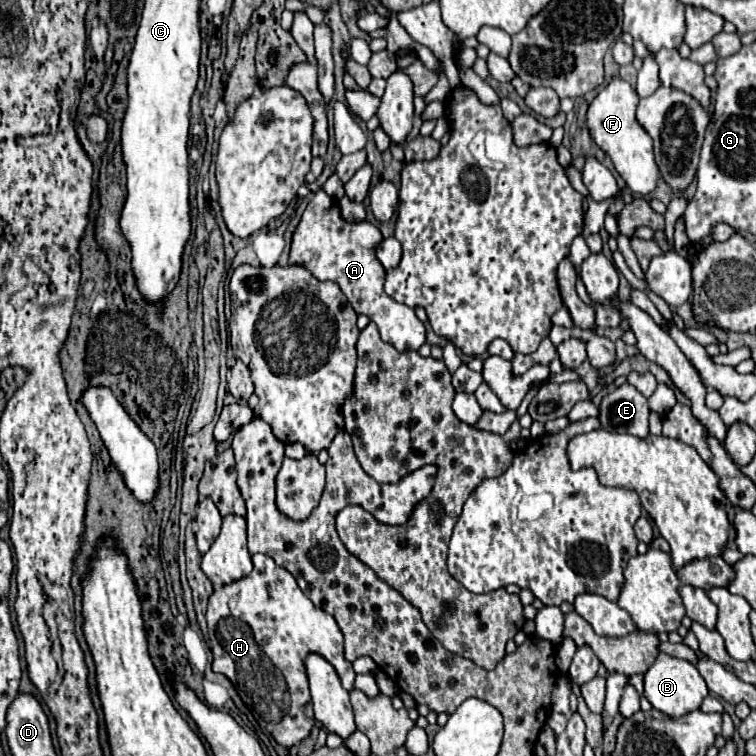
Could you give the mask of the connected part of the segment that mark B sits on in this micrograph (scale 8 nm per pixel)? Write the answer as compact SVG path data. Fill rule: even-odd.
M660 652L656 662L644 674L644 696L650 700L650 704L656 710L678 718L678 716L686 716L694 710L698 710L702 700L708 696L708 688L694 664L690 664L688 660L672 658L672 656Z

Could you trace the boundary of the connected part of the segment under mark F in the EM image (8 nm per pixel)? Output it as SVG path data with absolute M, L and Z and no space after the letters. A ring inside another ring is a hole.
M612 78L612 82L598 92L594 102L588 108L586 124L596 140L596 144L612 158L616 172L624 178L628 188L636 194L650 194L658 182L658 164L654 162L652 138L636 120L636 106L638 106L636 90L624 82L622 78Z

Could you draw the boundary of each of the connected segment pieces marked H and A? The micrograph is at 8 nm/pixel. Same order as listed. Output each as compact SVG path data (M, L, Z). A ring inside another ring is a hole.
M254 554L252 564L254 570L246 578L240 578L238 582L214 590L214 594L208 600L206 620L208 620L210 650L214 654L212 670L228 676L234 688L238 690L242 702L252 710L256 722L262 728L266 728L278 744L290 748L300 744L314 728L314 712L310 706L310 690L304 668L306 654L318 652L326 660L332 660L332 666L336 666L342 686L346 690L354 688L356 674L352 670L352 664L344 658L344 638L342 632L338 630L336 620L324 610L316 608L310 602L310 598L306 598L306 594L298 588L294 576L282 566L278 566L270 556Z
M322 188L308 202L294 234L290 246L288 264L304 266L314 278L336 282L352 308L358 314L366 314L380 330L384 342L390 342L396 350L410 352L418 350L426 342L424 324L418 320L416 312L406 304L398 304L384 292L386 270L376 258L378 242L382 242L382 232L370 222L346 222L340 216L338 202L330 198Z

